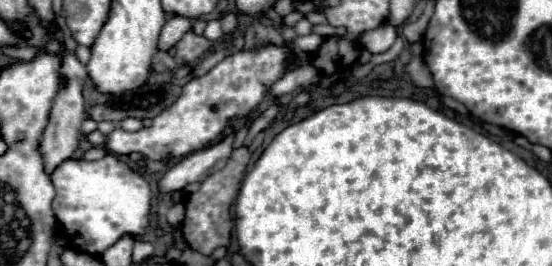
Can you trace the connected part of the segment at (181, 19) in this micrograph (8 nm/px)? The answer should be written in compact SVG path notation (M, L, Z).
M174 16L170 18L164 28L162 28L162 34L160 34L160 50L170 50L188 30L192 30L192 20L186 18L186 16Z

